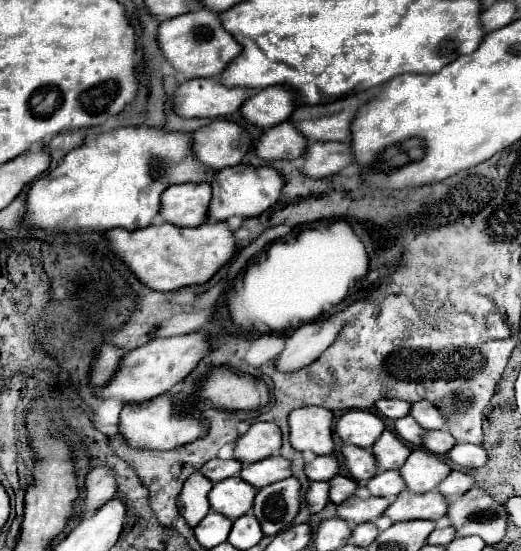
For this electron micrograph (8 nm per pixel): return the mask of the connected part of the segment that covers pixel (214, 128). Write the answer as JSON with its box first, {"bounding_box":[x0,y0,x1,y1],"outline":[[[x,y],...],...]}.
{"bounding_box":[192,121,250,169],"outline":[[[212,121],[192,133],[192,153],[208,169],[234,167],[250,149],[250,137],[232,121]]]}

